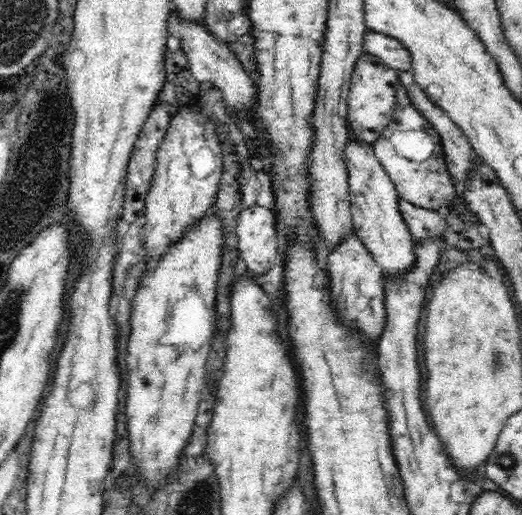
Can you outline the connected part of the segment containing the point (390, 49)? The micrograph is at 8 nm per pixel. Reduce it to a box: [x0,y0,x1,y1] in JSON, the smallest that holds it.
[364,29,412,71]

